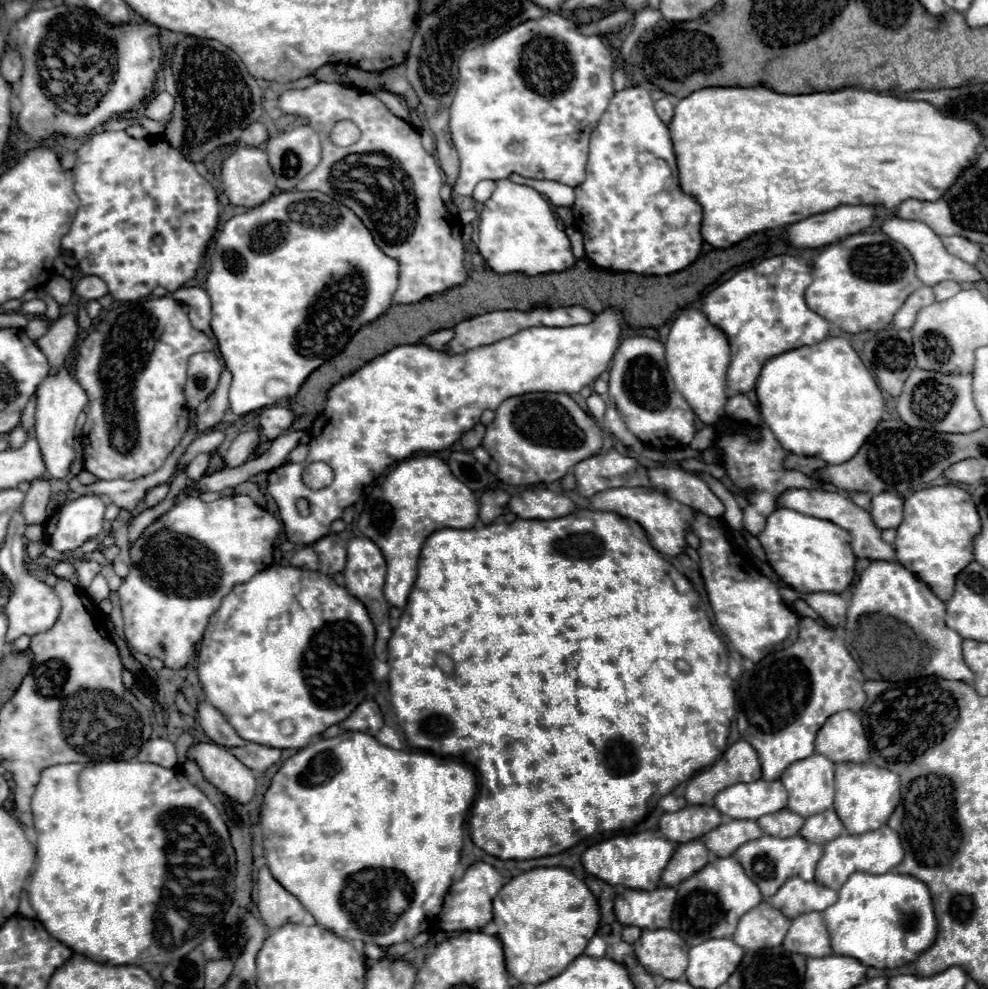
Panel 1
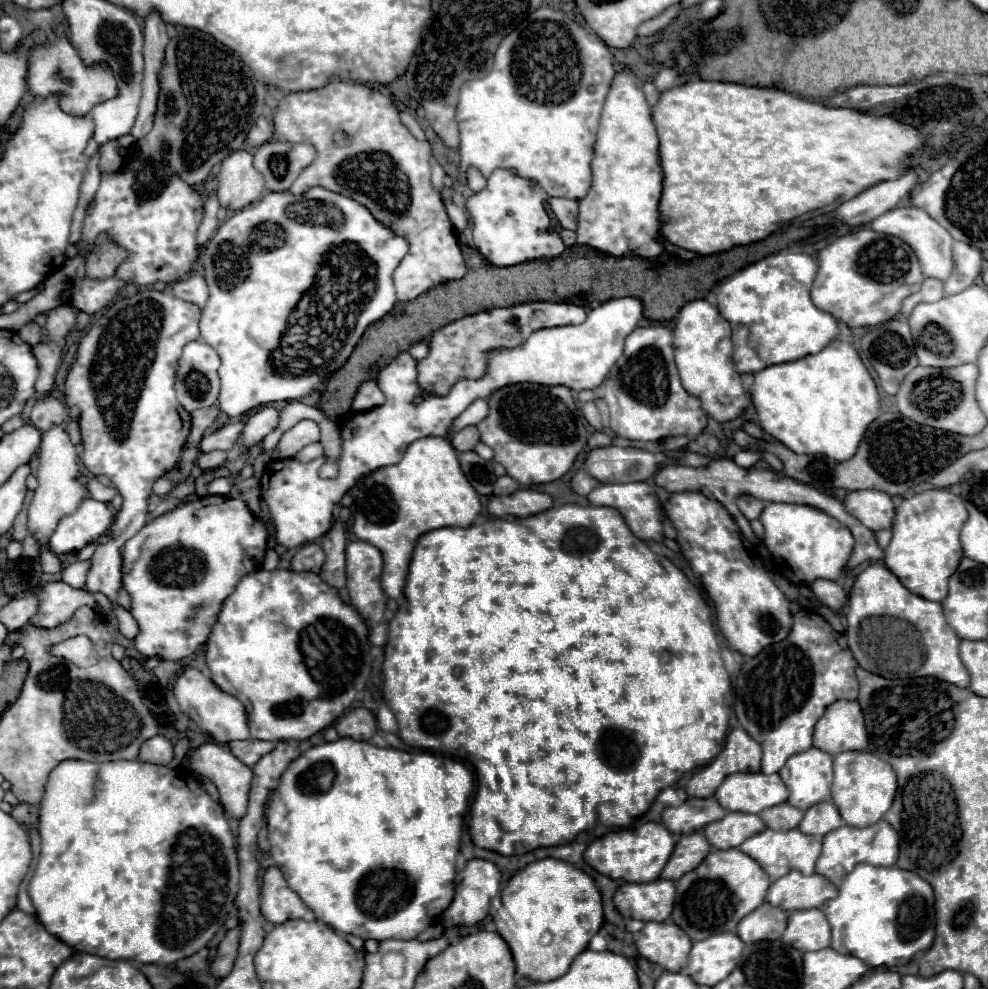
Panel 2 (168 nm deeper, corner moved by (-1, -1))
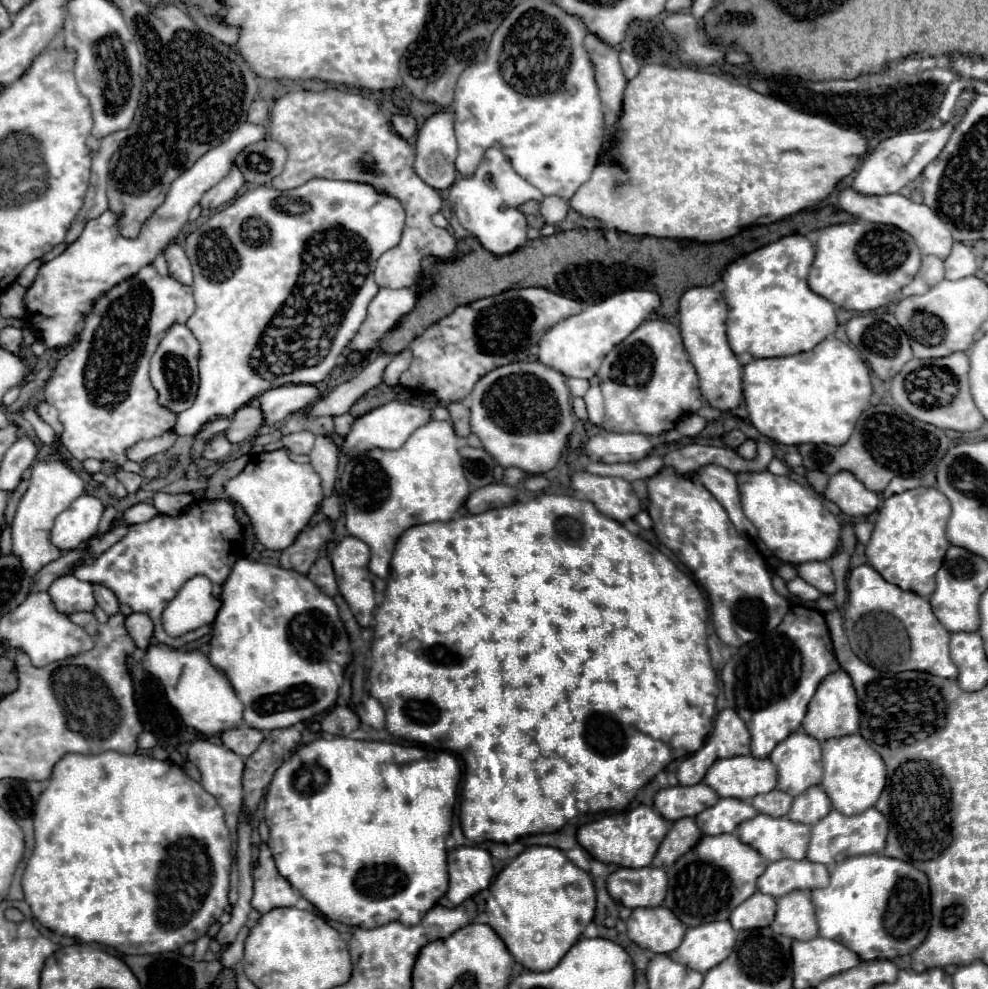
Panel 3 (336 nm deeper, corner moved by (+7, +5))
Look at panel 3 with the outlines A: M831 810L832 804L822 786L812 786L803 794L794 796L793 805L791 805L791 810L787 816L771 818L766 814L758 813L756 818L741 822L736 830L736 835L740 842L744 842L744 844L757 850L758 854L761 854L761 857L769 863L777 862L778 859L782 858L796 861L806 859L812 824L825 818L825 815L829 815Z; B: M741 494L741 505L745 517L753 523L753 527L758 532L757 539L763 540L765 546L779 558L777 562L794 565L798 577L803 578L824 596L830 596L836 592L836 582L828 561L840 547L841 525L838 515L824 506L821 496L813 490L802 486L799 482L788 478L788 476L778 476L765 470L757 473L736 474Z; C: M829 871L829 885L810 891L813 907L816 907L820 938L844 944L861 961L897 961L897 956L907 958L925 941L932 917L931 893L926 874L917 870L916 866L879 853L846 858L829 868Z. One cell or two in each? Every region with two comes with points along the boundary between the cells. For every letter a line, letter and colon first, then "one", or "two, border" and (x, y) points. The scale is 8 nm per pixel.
A: two, border (786, 817), (799, 822), (811, 825)
B: two, border (827, 561), (804, 561), (794, 565)
C: one

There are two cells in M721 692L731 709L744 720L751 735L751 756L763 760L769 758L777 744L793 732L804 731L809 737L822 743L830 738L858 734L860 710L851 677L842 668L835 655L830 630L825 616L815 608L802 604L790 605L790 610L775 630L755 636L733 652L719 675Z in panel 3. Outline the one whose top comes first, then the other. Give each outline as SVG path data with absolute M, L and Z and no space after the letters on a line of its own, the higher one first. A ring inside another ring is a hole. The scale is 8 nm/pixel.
M802 604L790 605L783 622L775 630L755 636L755 639L735 650L719 675L721 692L724 693L729 707L736 710L737 715L747 725L751 735L751 756L758 760L769 758L777 744L793 732L802 731L802 722L815 691L829 674L839 671L842 671L842 668L835 655L824 614Z
M844 671L829 674L829 677L821 682L809 702L806 716L802 722L802 731L822 743L826 739L858 734L859 730L860 710L851 677Z

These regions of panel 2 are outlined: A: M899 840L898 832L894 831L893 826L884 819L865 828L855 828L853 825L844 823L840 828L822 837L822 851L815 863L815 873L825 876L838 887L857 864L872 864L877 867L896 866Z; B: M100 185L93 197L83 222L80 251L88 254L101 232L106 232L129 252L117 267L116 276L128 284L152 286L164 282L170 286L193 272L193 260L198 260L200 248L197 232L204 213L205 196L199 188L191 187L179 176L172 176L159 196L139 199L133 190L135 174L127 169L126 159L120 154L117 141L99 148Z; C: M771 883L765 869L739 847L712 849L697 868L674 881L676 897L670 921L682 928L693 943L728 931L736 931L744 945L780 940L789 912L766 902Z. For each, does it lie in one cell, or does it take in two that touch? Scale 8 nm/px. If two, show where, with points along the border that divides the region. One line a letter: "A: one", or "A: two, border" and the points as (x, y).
A: one
B: one
C: two, border (765, 902), (747, 913), (736, 924), (736, 930)

